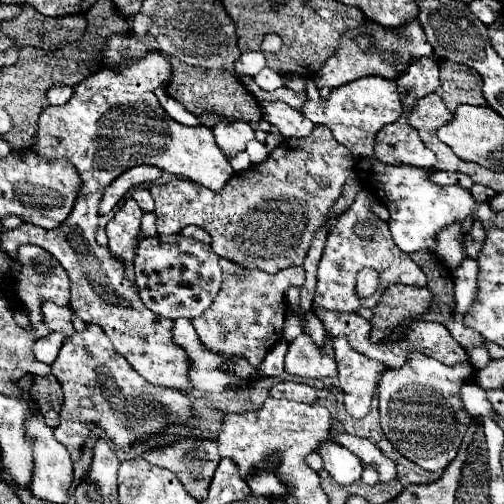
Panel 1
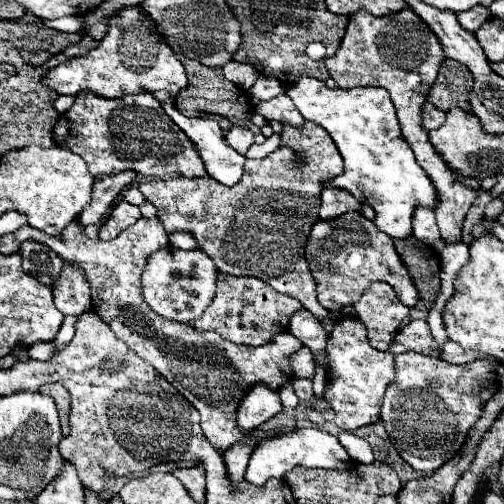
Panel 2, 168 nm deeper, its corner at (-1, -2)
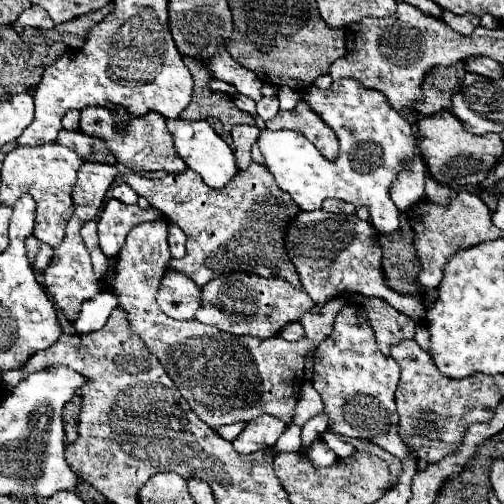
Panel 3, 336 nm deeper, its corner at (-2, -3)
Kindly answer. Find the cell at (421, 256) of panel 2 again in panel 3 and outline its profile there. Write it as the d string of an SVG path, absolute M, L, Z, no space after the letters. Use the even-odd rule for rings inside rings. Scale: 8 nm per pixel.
M400 213L400 227L394 233L380 235L382 269L386 285L402 295L420 295L422 289L416 283L420 261L414 249L414 233L410 221Z

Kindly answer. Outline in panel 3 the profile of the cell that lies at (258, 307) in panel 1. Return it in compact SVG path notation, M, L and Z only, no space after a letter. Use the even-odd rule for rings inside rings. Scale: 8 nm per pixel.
M226 273L202 287L202 307L196 311L196 321L204 325L214 325L220 331L232 335L252 335L252 337L274 337L278 331L292 323L314 307L312 299L302 287L292 287L286 279L280 277L260 277L254 273Z

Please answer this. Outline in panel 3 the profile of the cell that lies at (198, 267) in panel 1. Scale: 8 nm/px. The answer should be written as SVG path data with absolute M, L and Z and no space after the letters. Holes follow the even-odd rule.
M170 273L162 277L156 301L160 309L178 321L194 319L194 313L200 309L202 291L194 285L192 279L188 279L182 273Z

